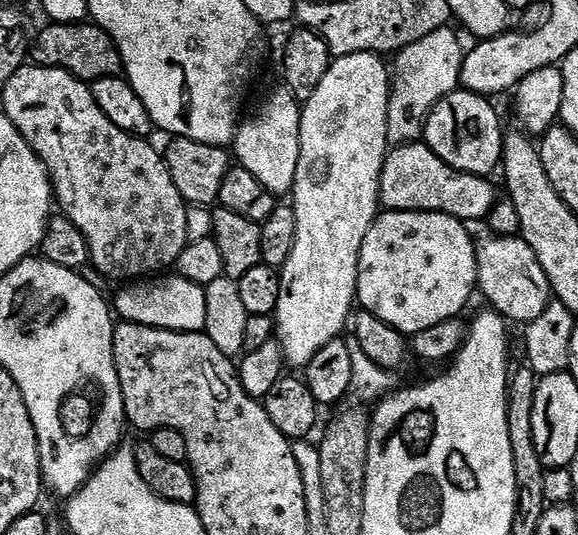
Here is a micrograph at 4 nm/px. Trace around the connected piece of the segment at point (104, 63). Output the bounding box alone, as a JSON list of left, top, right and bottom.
[30,21,122,84]

